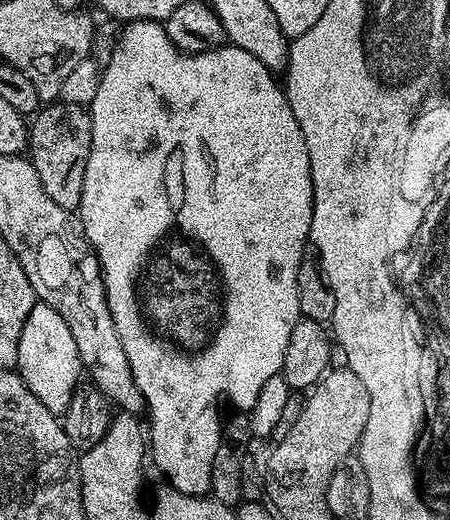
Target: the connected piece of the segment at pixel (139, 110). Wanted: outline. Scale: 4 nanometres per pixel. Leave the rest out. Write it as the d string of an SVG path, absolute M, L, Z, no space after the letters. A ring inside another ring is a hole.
M132 20L121 29L118 45L112 54L112 62L102 68L100 90L96 90L96 98L88 106L90 121L92 122L92 146L88 154L88 166L84 170L84 194L78 207L82 231L94 253L98 255L98 263L102 266L102 280L106 283L106 301L108 310L112 310L112 322L116 322L116 334L120 334L120 346L124 346L124 355L136 378L136 386L142 395L145 411L150 411L150 428L148 424L148 448L152 453L152 464L166 475L165 483L169 487L180 490L189 496L205 496L210 492L212 482L212 458L216 458L216 450L223 443L222 424L218 421L218 399L223 396L234 404L239 404L244 410L250 410L264 389L268 378L281 373L284 366L284 354L288 350L288 338L292 338L292 330L298 325L300 313L298 310L298 267L302 261L302 251L310 239L310 223L314 209L314 195L312 194L312 170L308 162L308 146L304 142L304 134L300 130L300 122L296 122L296 114L292 114L292 106L288 106L283 85L274 81L275 73L260 62L260 58L252 58L248 50L238 48L235 44L225 43L220 48L213 48L207 52L182 52L170 39L165 27L156 20Z

